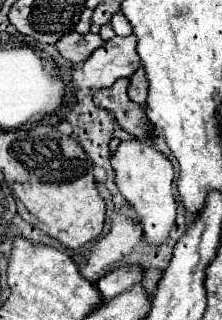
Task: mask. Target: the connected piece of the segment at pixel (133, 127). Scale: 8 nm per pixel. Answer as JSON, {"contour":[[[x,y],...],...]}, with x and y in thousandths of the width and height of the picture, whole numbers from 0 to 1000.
{"contour":[[[532,247],[505,272],[423,284],[423,322],[505,353],[541,397],[586,422],[640,428],[667,416],[658,347],[577,303],[577,247]]]}

